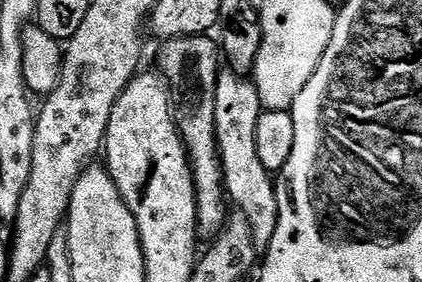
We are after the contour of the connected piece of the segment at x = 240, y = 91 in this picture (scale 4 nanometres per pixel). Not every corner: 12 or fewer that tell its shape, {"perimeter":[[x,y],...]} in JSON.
{"perimeter":[[225,68],[215,132],[228,201],[258,248],[279,224],[274,175],[255,127],[256,82]]}

